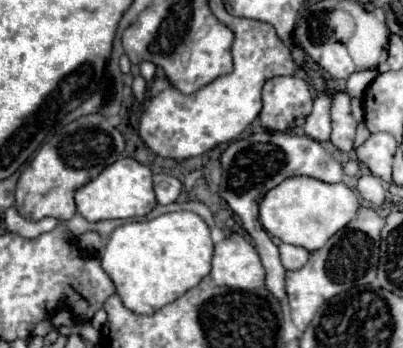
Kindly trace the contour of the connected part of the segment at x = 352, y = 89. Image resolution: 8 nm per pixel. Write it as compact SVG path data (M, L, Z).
M366 70L353 73L347 79L345 92L347 92L350 97L361 98L362 94L364 94L364 90L368 88L370 82L376 77L377 73L377 70Z

